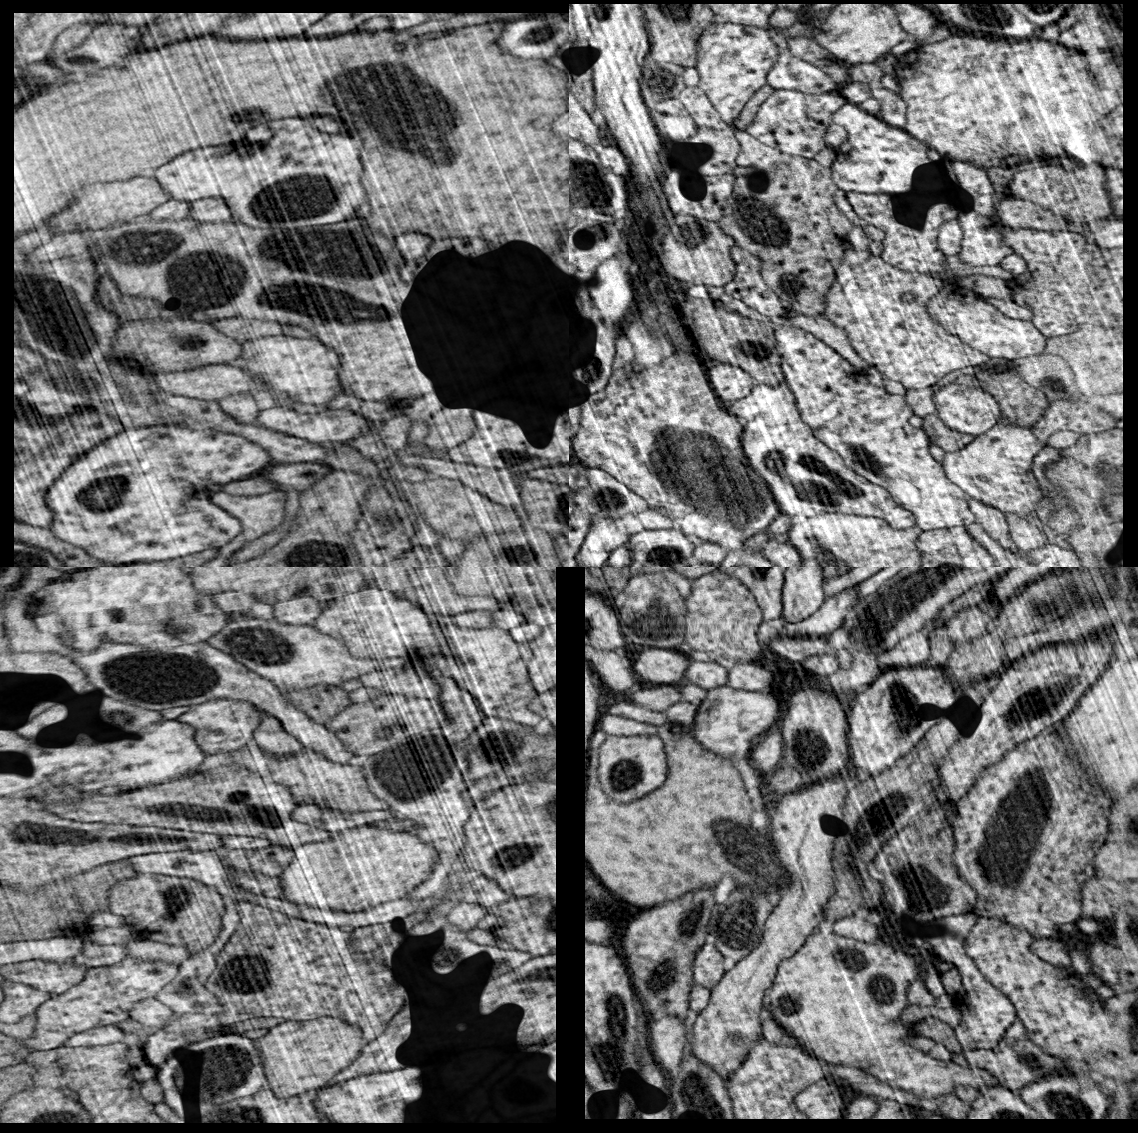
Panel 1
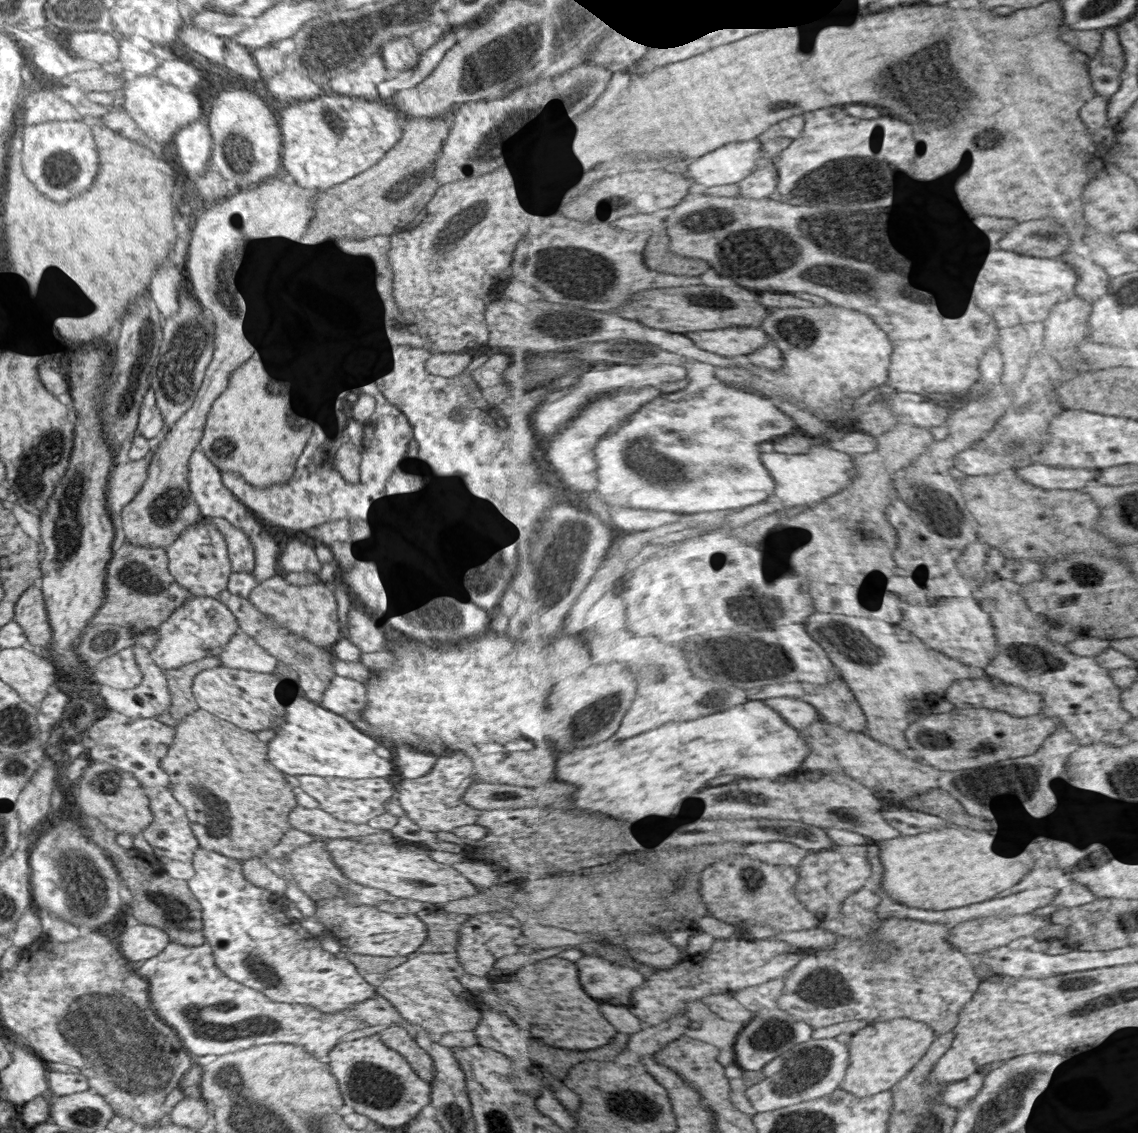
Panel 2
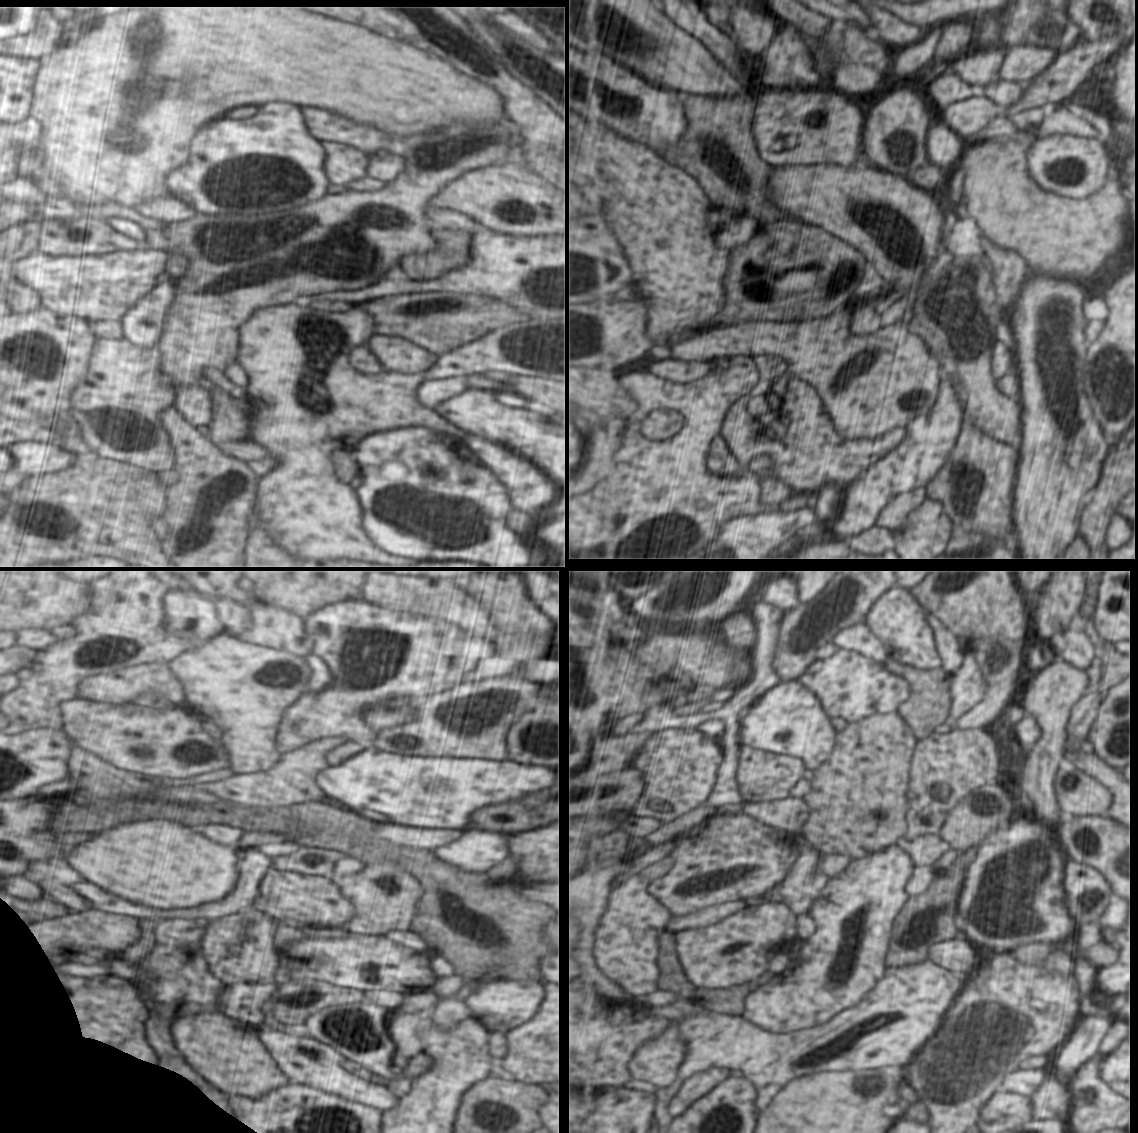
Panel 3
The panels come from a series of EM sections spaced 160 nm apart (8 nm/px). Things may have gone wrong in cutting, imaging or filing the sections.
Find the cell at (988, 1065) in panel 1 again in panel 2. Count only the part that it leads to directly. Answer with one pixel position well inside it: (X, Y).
(406, 485)

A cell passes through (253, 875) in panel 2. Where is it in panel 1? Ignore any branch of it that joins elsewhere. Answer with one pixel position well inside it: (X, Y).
(834, 337)

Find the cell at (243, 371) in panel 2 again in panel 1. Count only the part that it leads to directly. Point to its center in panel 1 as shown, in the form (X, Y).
(845, 1001)

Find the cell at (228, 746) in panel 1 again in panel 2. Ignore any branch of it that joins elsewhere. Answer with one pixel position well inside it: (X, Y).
(797, 713)

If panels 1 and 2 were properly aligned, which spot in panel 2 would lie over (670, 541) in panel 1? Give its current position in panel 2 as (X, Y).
(77, 1106)

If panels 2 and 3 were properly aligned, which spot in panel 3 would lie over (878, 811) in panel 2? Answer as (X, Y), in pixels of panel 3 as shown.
(249, 829)

